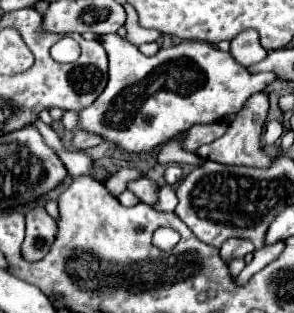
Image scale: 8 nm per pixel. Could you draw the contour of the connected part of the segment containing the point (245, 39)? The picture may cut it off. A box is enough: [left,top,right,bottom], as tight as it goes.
[230,30,268,66]

